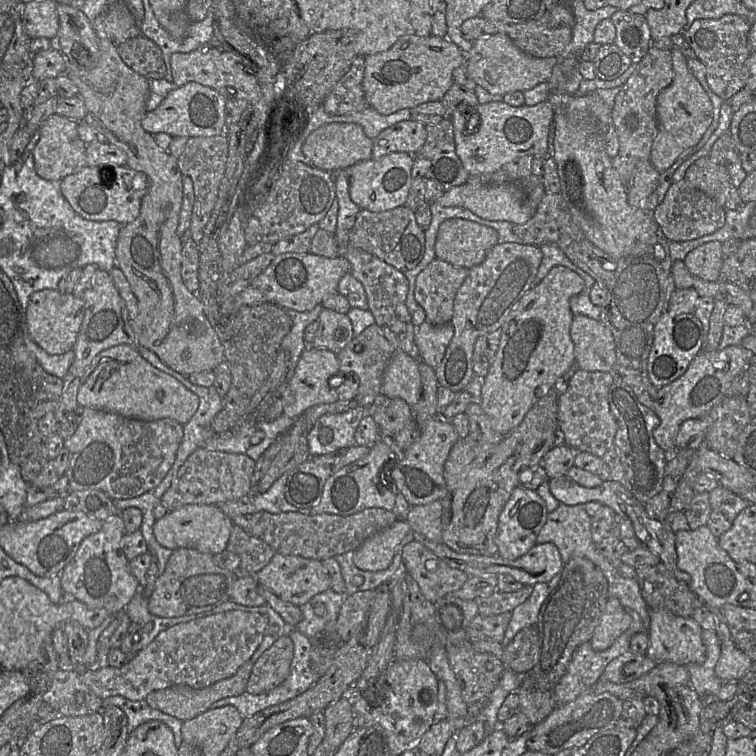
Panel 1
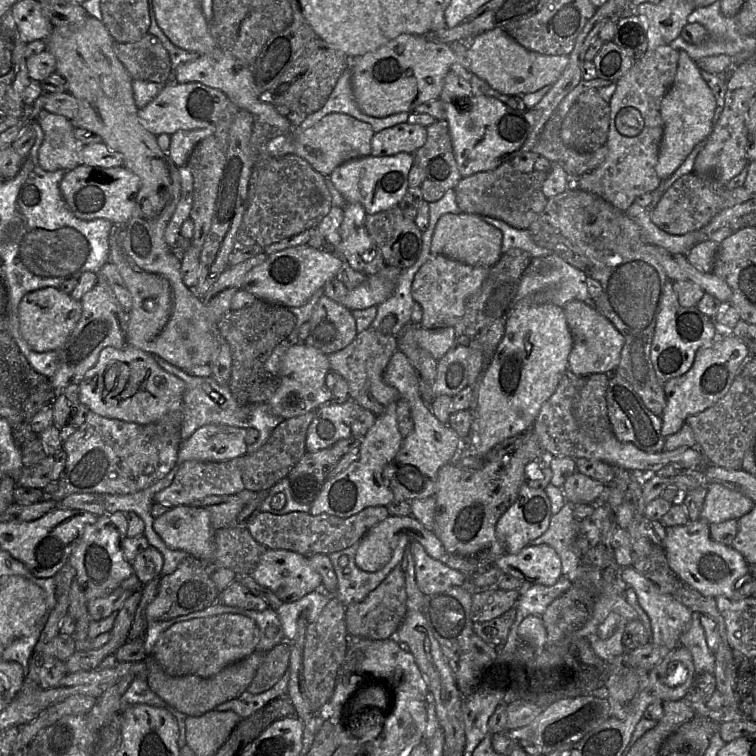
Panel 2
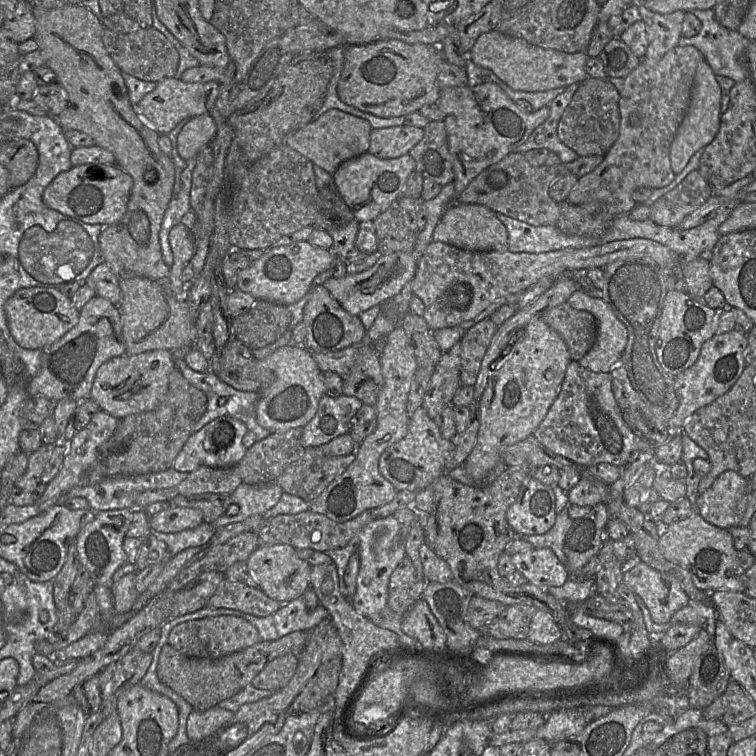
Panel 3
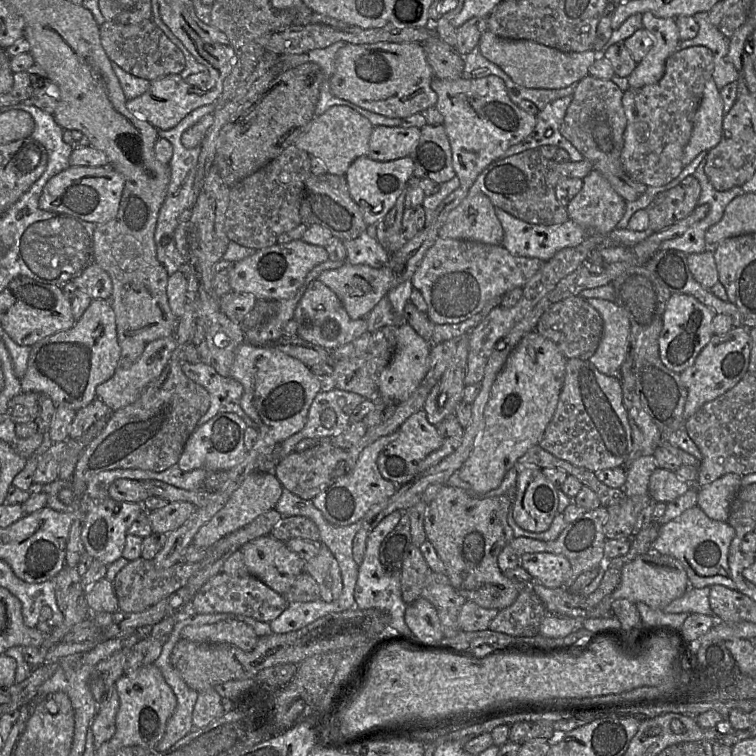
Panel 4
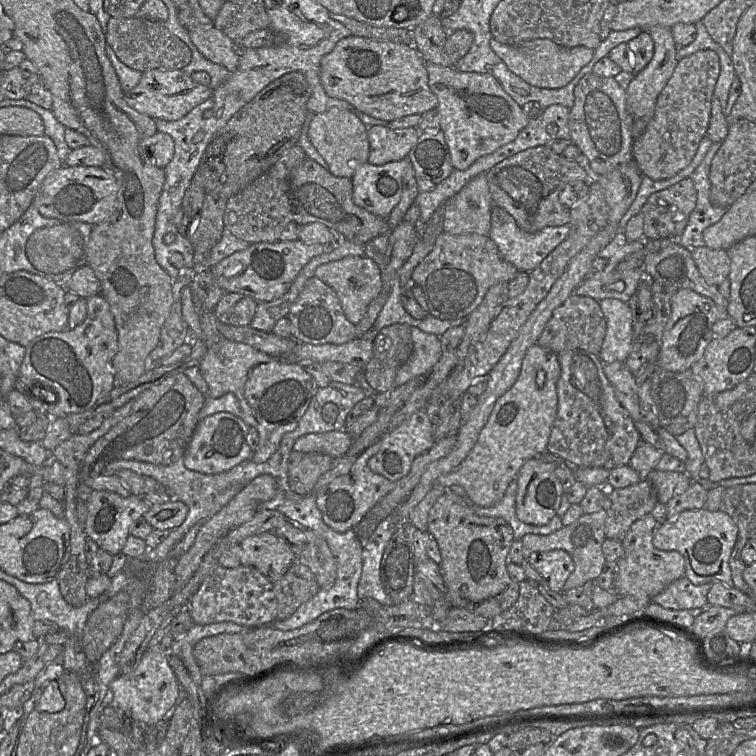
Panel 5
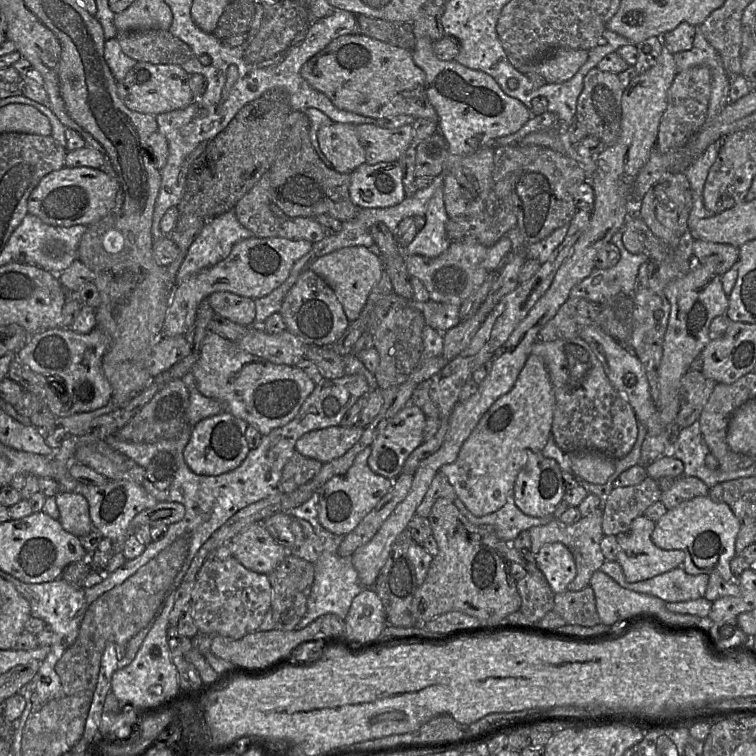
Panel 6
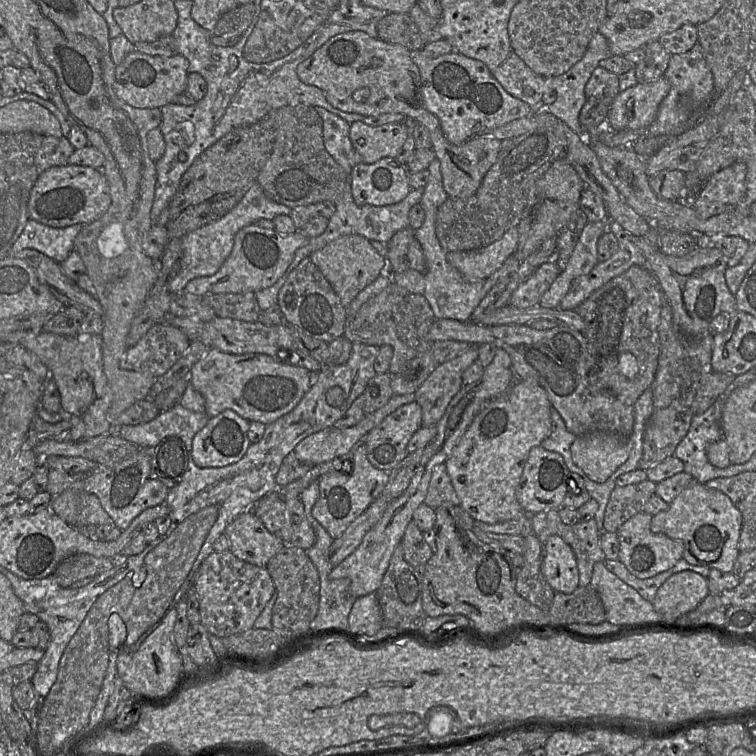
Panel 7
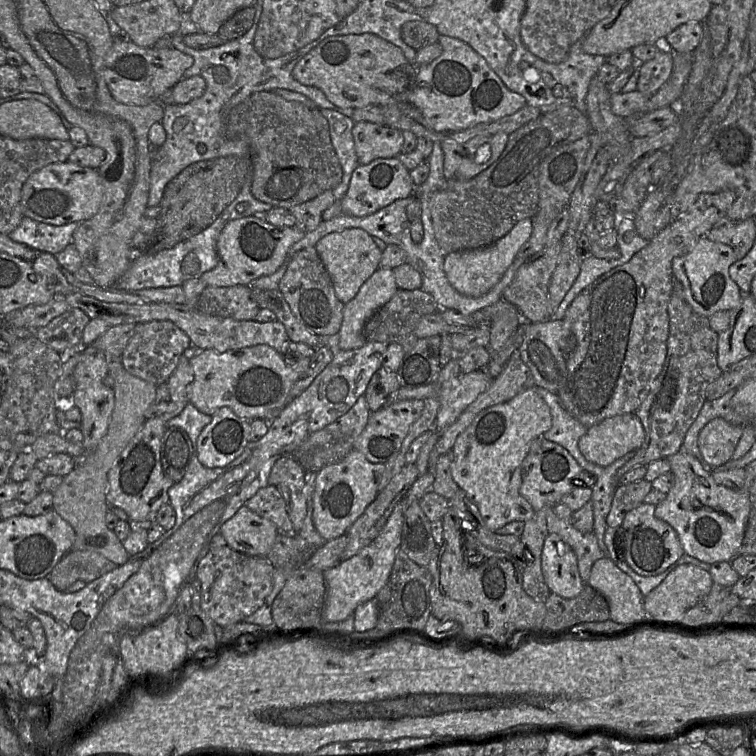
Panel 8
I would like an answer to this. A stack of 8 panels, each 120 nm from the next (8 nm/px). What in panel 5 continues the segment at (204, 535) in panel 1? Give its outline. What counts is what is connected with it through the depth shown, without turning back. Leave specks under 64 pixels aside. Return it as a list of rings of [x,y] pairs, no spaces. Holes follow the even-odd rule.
[[[170,500],[167,503],[153,505],[143,515],[145,521],[153,530],[170,531],[178,528],[186,519],[188,506],[177,500]]]

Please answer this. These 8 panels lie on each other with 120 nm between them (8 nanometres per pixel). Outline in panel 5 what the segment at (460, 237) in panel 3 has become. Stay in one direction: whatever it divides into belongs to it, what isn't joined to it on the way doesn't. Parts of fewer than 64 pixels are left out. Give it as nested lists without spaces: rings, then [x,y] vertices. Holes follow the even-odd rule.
[[[481,173],[443,204],[443,232],[489,236],[493,206],[486,173]]]

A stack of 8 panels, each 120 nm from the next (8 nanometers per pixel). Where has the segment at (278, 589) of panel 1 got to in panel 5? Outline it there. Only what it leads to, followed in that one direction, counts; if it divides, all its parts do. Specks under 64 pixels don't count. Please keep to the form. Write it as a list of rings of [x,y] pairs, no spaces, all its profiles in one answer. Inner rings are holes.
[[[274,532],[249,536],[240,543],[240,548],[241,565],[256,569],[272,583],[297,560],[293,551]]]

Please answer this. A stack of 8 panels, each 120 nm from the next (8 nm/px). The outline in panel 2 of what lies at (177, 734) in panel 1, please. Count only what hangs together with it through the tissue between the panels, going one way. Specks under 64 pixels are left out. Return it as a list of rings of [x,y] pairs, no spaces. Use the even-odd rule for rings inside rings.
[[[136,676],[133,682],[130,684],[126,692],[123,694],[120,700],[120,712],[133,705],[149,705],[152,707],[162,708],[172,714],[177,720],[179,737],[177,745],[179,750],[186,745],[185,740],[185,720],[188,716],[179,712],[177,709],[163,701],[160,697],[154,694],[146,680],[146,676]]]

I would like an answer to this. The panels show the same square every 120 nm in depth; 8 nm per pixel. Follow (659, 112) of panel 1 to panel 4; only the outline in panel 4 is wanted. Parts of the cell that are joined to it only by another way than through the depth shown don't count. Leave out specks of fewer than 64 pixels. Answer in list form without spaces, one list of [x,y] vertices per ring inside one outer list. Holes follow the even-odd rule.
[[[713,78],[704,88],[703,97],[696,112],[693,130],[685,146],[682,162],[687,166],[702,151],[709,151],[720,142],[723,133],[723,100]]]

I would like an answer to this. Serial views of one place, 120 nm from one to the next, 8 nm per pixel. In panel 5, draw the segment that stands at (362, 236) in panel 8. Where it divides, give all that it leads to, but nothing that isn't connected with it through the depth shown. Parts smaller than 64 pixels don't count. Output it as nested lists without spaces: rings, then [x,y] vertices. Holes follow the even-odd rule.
[[[366,255],[346,256],[339,260],[318,266],[315,277],[333,289],[338,297],[346,319],[356,325],[364,317],[369,304],[382,290],[380,268],[375,261]]]

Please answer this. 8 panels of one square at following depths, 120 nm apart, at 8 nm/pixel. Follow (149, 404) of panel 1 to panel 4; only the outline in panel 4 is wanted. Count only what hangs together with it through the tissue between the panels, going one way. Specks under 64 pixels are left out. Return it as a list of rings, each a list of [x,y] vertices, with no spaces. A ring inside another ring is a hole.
[[[175,336],[160,338],[149,343],[140,358],[130,367],[118,367],[110,379],[97,386],[97,398],[103,401],[112,412],[134,403],[144,389],[161,375],[176,347]]]

